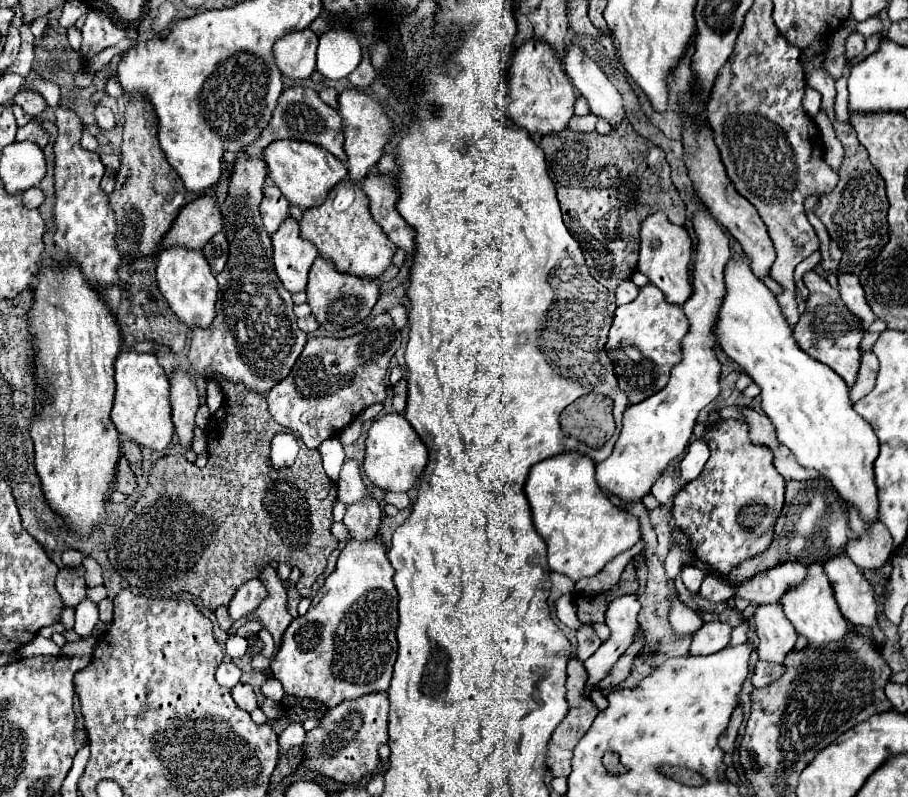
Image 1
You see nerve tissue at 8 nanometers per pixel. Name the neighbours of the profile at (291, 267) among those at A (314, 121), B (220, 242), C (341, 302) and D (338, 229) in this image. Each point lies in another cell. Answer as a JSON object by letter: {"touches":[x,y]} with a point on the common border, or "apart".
{"A":"apart","B":"apart","C":{"touches":[308,273]},"D":{"touches":[307,240]}}

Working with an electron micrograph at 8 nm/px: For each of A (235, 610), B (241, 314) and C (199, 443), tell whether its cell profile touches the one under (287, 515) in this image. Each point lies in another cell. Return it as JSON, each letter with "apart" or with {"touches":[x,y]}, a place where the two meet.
{"A":{"touches":[238,588]},"B":{"touches":[237,383]},"C":{"touches":[205,441]}}

